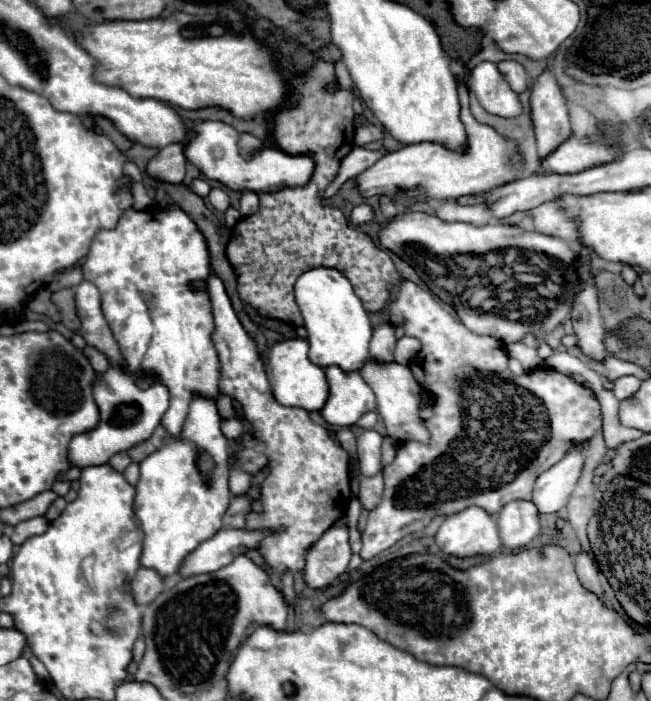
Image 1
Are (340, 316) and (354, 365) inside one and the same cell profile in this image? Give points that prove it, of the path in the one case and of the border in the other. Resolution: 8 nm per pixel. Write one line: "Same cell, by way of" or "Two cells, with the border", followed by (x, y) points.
Same cell, by way of (354, 358)

